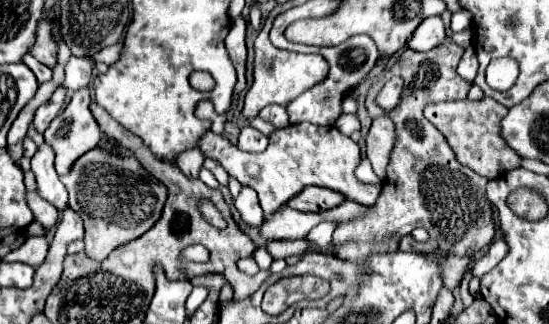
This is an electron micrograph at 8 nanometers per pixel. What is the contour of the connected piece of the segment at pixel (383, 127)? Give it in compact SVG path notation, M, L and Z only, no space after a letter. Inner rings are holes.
M385 115L377 117L367 135L367 157L373 165L373 171L381 179L385 179L385 169L389 165L395 141L397 141L395 123Z

